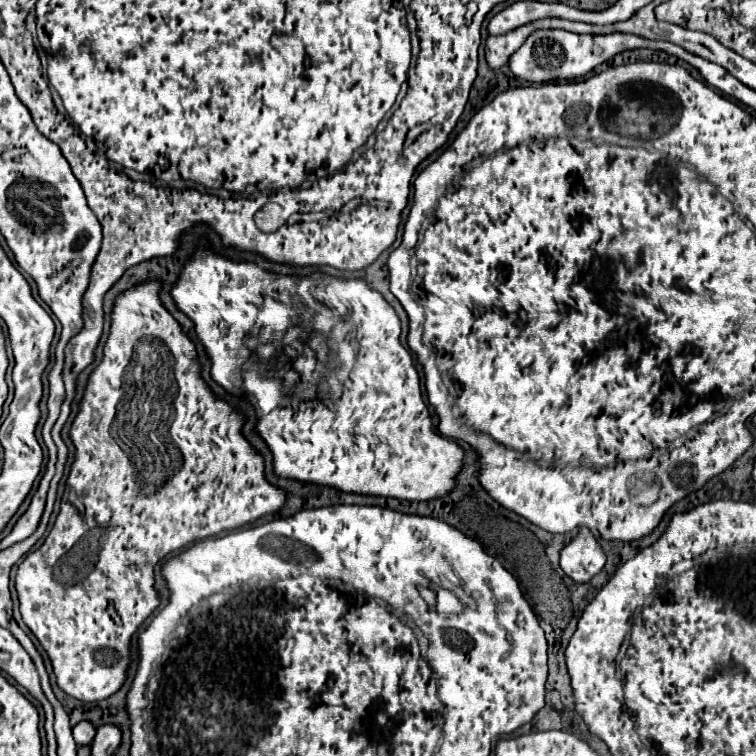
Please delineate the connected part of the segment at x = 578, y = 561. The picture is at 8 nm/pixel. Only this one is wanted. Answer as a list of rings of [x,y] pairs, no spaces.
[[[580,528],[578,536],[560,552],[560,566],[574,582],[590,582],[604,568],[604,564],[604,550],[588,528]]]

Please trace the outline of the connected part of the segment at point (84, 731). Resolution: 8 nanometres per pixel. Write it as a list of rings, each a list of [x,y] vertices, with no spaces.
[[[80,722],[74,726],[72,736],[78,746],[88,746],[94,740],[94,732],[96,732],[96,728],[90,722]]]

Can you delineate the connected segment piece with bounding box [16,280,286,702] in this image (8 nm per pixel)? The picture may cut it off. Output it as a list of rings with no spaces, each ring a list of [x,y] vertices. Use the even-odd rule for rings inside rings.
[[[148,280],[148,282],[142,282],[142,284],[126,290],[124,294],[120,294],[116,298],[114,312],[112,312],[112,330],[110,330],[108,342],[104,346],[104,360],[100,362],[100,366],[96,366],[96,370],[90,376],[90,382],[88,382],[88,388],[86,388],[86,394],[84,394],[84,400],[82,400],[82,408],[80,408],[76,420],[72,424],[72,430],[70,430],[72,442],[76,446],[76,460],[74,460],[70,476],[68,476],[68,488],[70,488],[70,492],[62,500],[62,508],[64,510],[60,508],[60,516],[58,516],[52,532],[48,534],[46,542],[36,552],[32,552],[18,566],[18,574],[16,574],[16,592],[18,592],[18,598],[20,598],[22,620],[30,628],[30,632],[38,638],[38,642],[44,648],[44,652],[48,654],[48,658],[52,662],[52,668],[54,668],[54,674],[56,674],[58,688],[64,690],[68,696],[72,696],[76,700],[84,700],[84,702],[104,700],[104,698],[112,696],[124,684],[124,680],[126,680],[126,668],[128,668],[128,662],[130,662],[130,638],[138,630],[138,626],[160,604],[158,594],[154,590],[154,566],[166,554],[176,552],[176,550],[180,550],[180,548],[184,548],[184,546],[188,546],[188,544],[192,544],[196,540],[204,540],[204,538],[216,536],[222,530],[234,530],[240,528],[240,526],[244,526],[244,524],[250,524],[250,522],[258,520],[264,514],[276,512],[286,502],[284,490],[268,484],[268,480],[264,478],[264,460],[262,460],[262,456],[256,454],[254,448],[248,444],[248,440],[240,434],[240,426],[242,426],[244,418],[240,418],[240,414],[236,410],[232,410],[232,406],[228,406],[224,400],[218,400],[210,392],[210,388],[204,384],[204,380],[200,378],[200,368],[198,368],[198,362],[196,362],[194,342],[182,332],[180,324],[160,304],[158,292],[160,292],[160,282],[158,280]],[[140,340],[160,340],[160,344],[146,344],[146,346],[142,344],[142,346],[136,348],[136,344]],[[164,344],[172,352],[170,354],[172,364],[166,364],[166,348],[164,348]],[[176,383],[178,392],[175,400],[172,400],[174,398],[172,386],[176,386]],[[86,526],[90,528],[90,536],[92,536],[92,540],[88,540],[88,542],[86,542]]]

